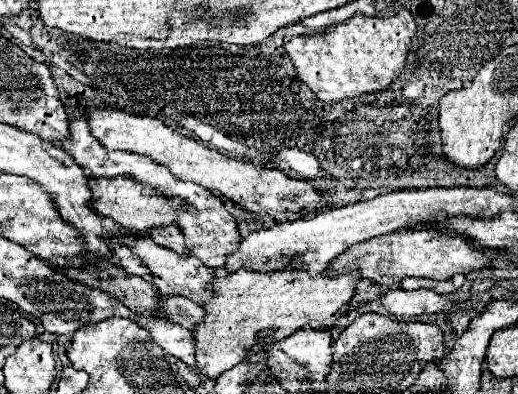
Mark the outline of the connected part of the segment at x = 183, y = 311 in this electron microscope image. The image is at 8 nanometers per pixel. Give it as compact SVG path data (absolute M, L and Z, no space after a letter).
M160 296L160 314L164 320L170 320L174 324L180 324L182 328L196 332L196 328L204 322L206 310L188 300L186 296Z

